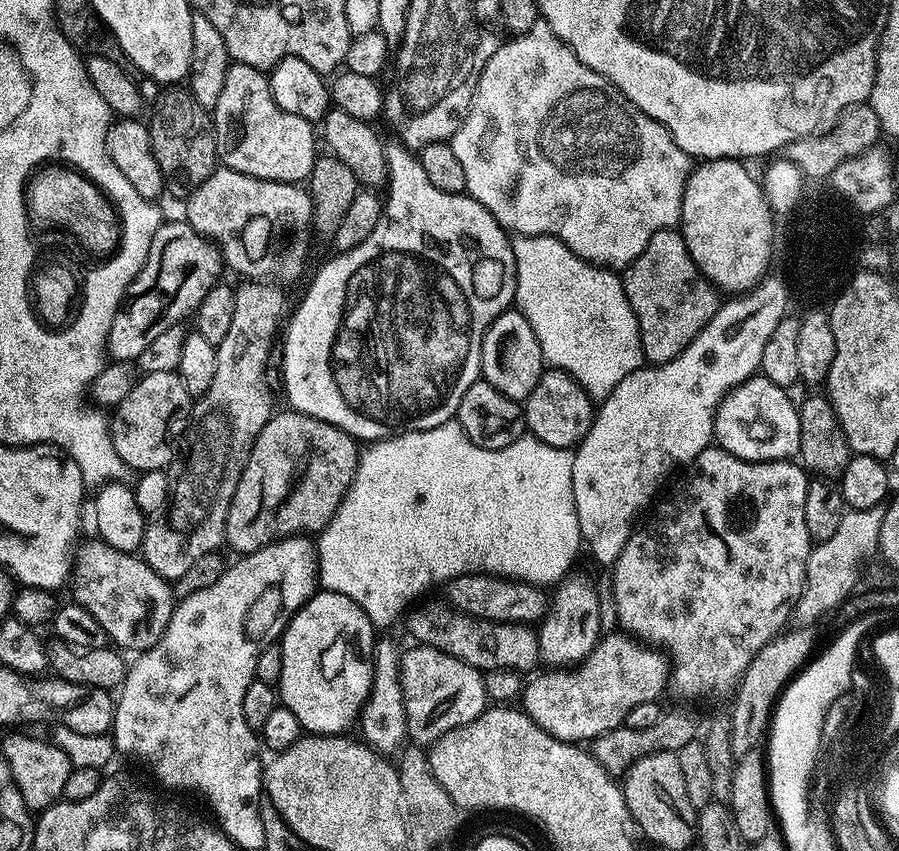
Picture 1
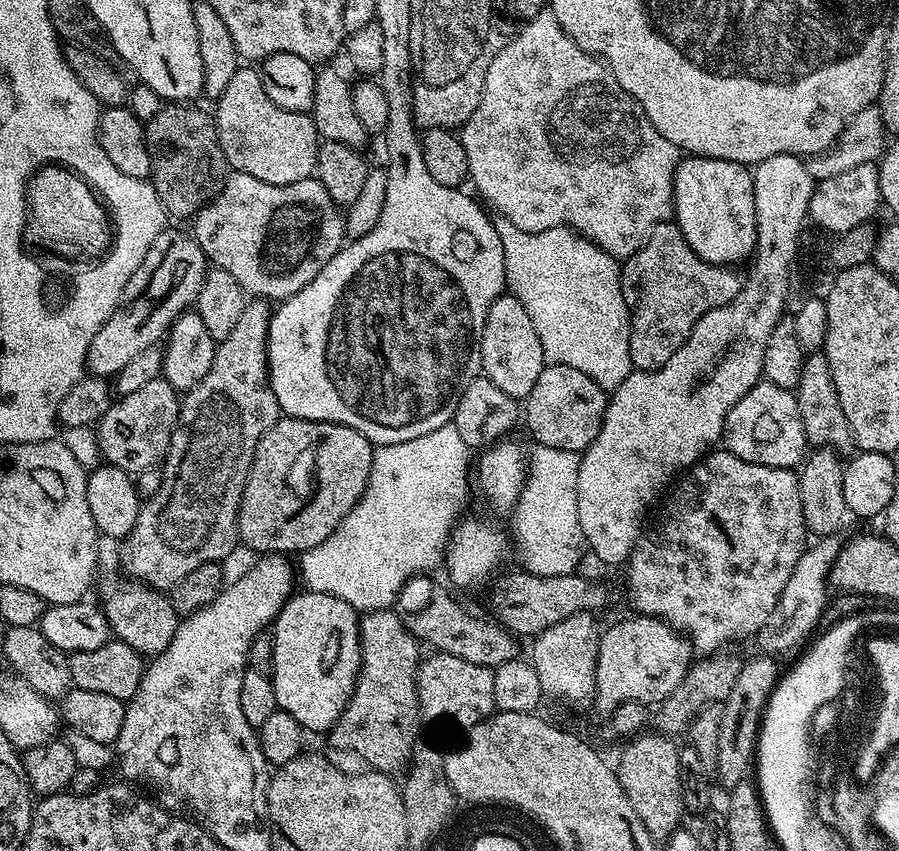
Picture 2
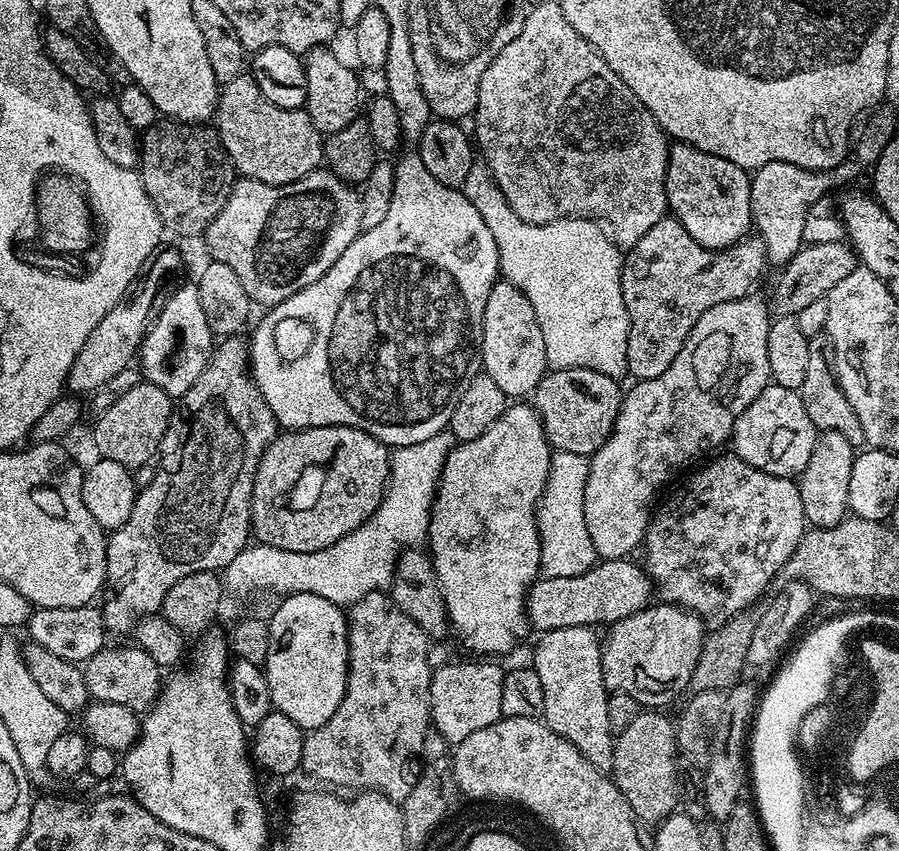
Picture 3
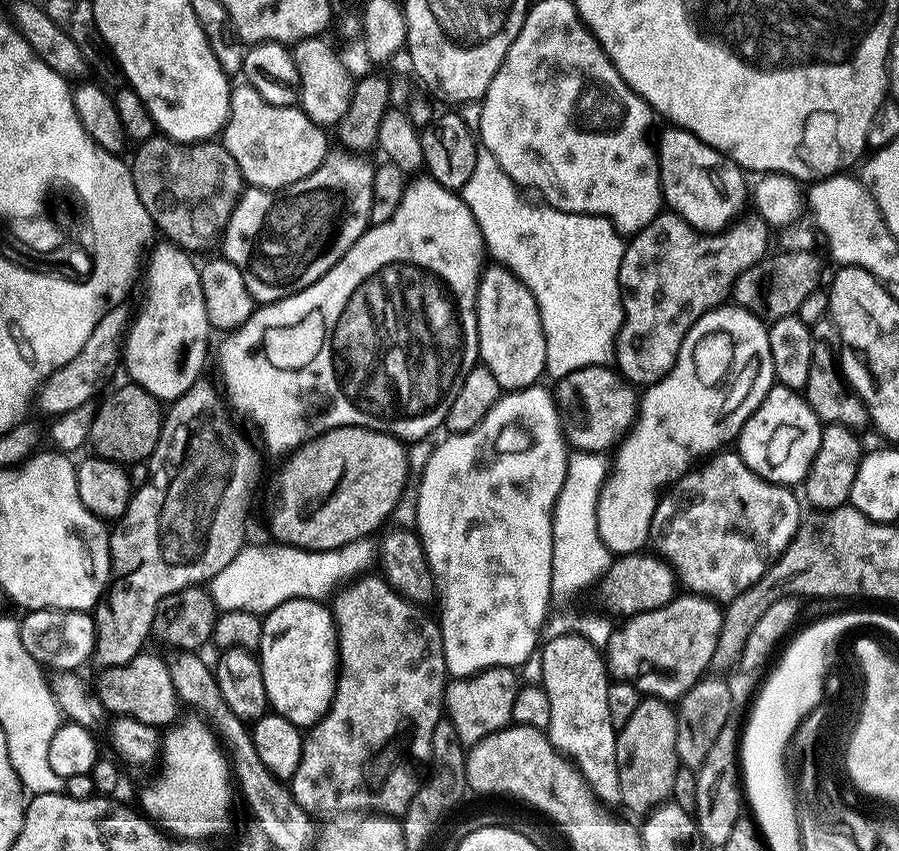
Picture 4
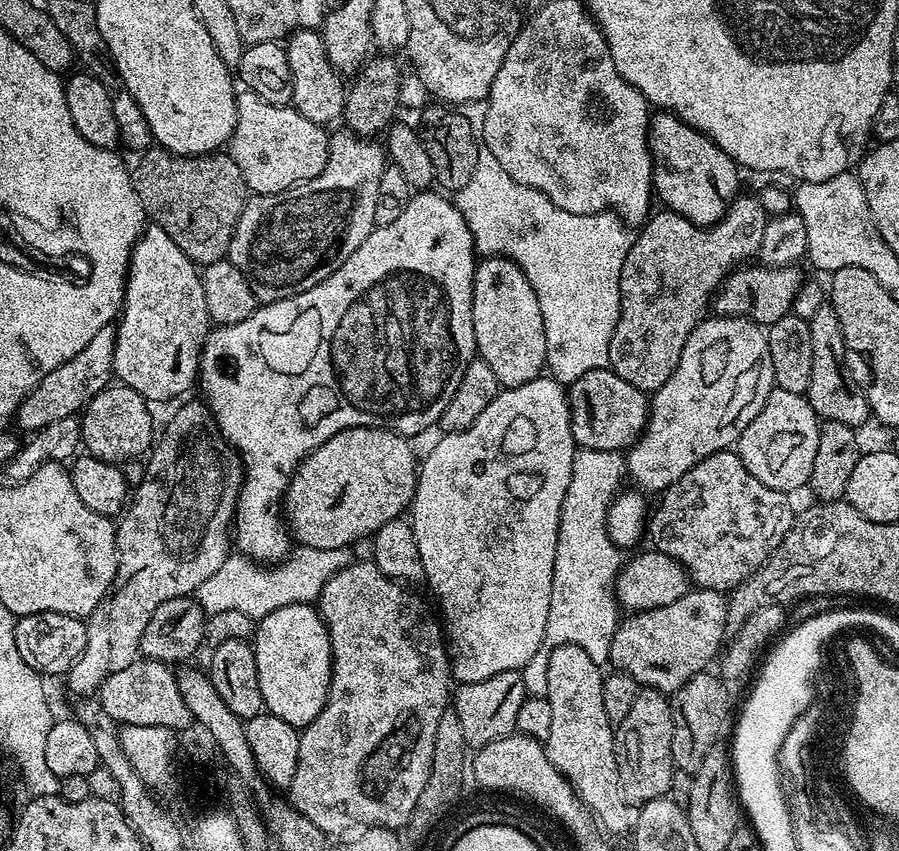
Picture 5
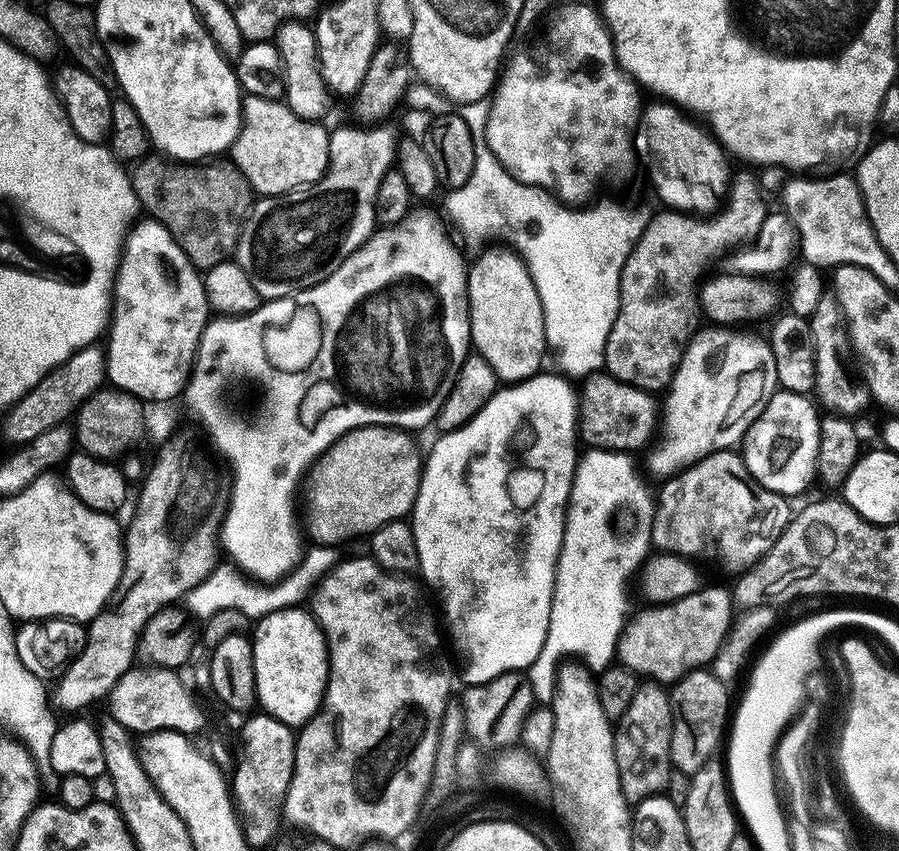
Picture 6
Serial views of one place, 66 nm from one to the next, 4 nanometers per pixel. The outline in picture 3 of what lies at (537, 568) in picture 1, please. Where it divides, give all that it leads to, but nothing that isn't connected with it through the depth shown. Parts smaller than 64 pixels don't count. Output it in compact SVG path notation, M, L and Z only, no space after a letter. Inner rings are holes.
M445 430L426 438L426 442L418 442L414 446L402 446L395 449L390 456L388 470L388 486L378 510L365 522L361 528L356 528L350 534L338 538L330 546L317 552L297 552L285 554L265 544L253 543L243 548L223 569L222 579L225 589L236 596L252 596L255 592L280 592L291 594L305 592L318 594L330 602L341 606L357 604L366 594L385 591L392 583L392 575L396 573L396 563L401 552L406 548L423 545L428 539L428 524L432 520L432 503L436 500L436 490L440 487L440 475L444 463L454 447L454 437L451 431ZM557 451L553 455L548 481L536 509L536 525L540 531L540 567L544 576L570 578L590 570L597 563L598 557L594 542L590 540L590 533L586 528L586 519L583 514L583 495L586 492L588 468L589 457L582 454Z

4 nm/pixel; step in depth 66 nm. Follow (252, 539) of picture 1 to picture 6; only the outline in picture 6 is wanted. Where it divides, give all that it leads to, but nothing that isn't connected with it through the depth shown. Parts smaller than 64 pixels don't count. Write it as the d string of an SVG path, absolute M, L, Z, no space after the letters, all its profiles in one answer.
M369 424L366 428L348 432L324 454L322 463L315 469L316 477L315 472L311 477L312 489L308 492L310 522L306 526L316 532L317 545L336 546L332 544L340 544L351 536L367 537L382 526L405 519L411 513L418 498L422 471L422 452L420 456L420 448L412 441L412 436L411 431L402 428Z

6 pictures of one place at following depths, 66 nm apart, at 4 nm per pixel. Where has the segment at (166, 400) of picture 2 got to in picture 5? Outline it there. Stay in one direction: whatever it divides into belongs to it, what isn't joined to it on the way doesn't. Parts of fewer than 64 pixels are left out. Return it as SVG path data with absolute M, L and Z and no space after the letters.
M123 386L103 388L82 412L81 438L87 455L113 462L143 457L154 444L152 412L148 408L151 408L149 401L145 400L142 394L135 392L133 388Z

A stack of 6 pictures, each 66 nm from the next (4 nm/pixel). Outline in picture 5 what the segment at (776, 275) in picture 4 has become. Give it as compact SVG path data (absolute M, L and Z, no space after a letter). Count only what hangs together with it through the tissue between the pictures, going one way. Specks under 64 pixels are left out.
M795 263L772 267L740 266L720 285L715 297L714 308L721 316L743 316L755 324L767 326L778 322L778 318L792 312L792 303L806 283L806 277L799 272Z

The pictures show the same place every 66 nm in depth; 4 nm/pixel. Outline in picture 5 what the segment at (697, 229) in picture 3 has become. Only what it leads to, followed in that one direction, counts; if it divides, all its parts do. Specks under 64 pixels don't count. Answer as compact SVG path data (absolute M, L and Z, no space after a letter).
M664 110L656 115L651 117L650 123L648 125L647 143L648 150L652 153L652 182L654 185L655 195L659 197L659 199L660 196L662 199L664 199L663 207L665 209L677 212L679 216L685 216L685 218L687 218L687 220L692 224L699 224L701 226L716 224L720 220L724 219L725 216L727 216L732 201L736 199L738 193L741 191L739 176L741 173L738 171L738 165L736 161L731 160L731 158L729 158L729 156L727 156L726 153L722 151L722 149L718 147L717 144L715 144L714 141L711 140L708 136L702 135L702 133L700 133L697 128L691 128L689 124L685 124L683 120L679 120L679 118L672 115L671 112Z

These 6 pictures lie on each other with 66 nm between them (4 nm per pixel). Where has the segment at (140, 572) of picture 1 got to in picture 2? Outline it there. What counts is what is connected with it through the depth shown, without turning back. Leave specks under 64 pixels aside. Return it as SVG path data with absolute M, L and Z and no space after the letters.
M131 578L116 580L112 588L104 592L102 607L104 617L108 619L111 635L117 640L126 642L134 651L145 658L158 655L170 642L176 633L178 614L174 610L171 599L163 591L149 588Z

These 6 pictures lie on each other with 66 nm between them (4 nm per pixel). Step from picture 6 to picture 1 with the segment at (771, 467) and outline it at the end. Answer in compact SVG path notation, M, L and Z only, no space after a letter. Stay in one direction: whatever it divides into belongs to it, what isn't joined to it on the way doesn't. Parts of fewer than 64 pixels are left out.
M763 374L751 376L722 398L714 422L715 443L743 460L787 460L795 457L800 451L800 414L788 395L785 389L774 386L774 382Z

